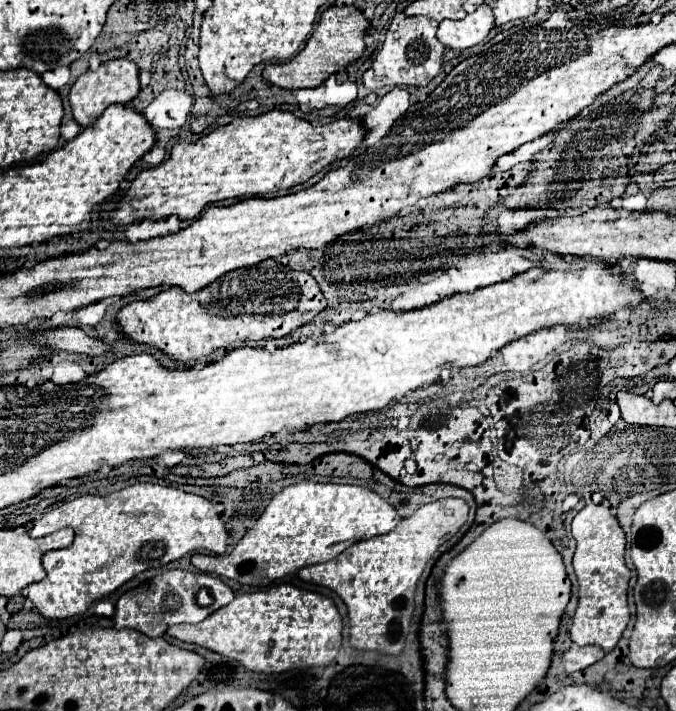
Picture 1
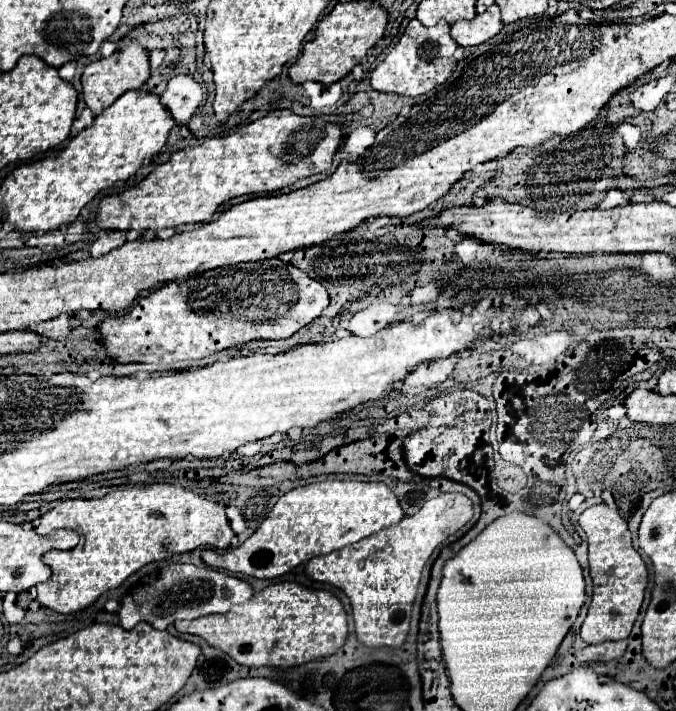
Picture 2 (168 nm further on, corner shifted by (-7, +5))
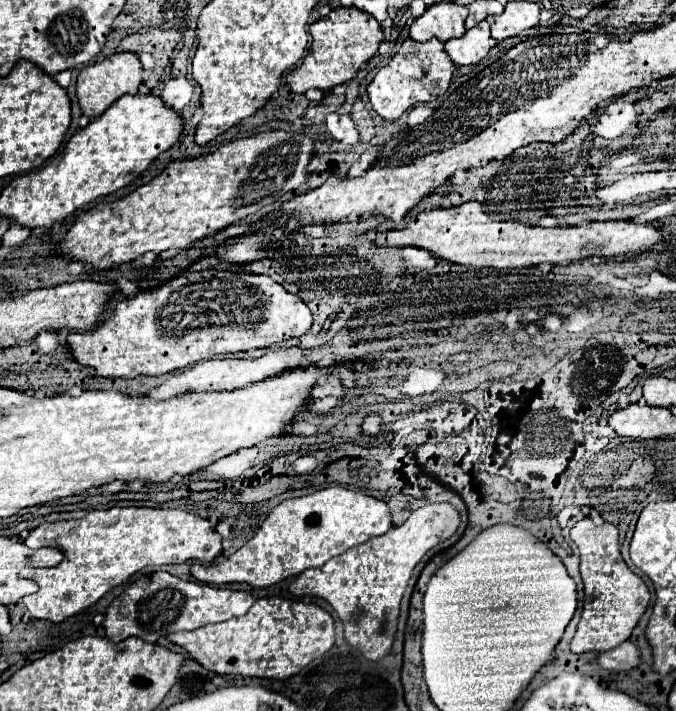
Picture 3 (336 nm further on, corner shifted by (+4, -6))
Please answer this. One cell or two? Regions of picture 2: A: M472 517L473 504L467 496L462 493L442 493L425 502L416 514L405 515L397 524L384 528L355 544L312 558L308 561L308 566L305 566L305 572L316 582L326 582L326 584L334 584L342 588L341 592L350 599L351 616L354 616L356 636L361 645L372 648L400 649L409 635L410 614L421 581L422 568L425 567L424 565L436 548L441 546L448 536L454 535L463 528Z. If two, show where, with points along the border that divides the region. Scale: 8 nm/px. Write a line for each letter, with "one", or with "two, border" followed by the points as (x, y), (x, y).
A: one

